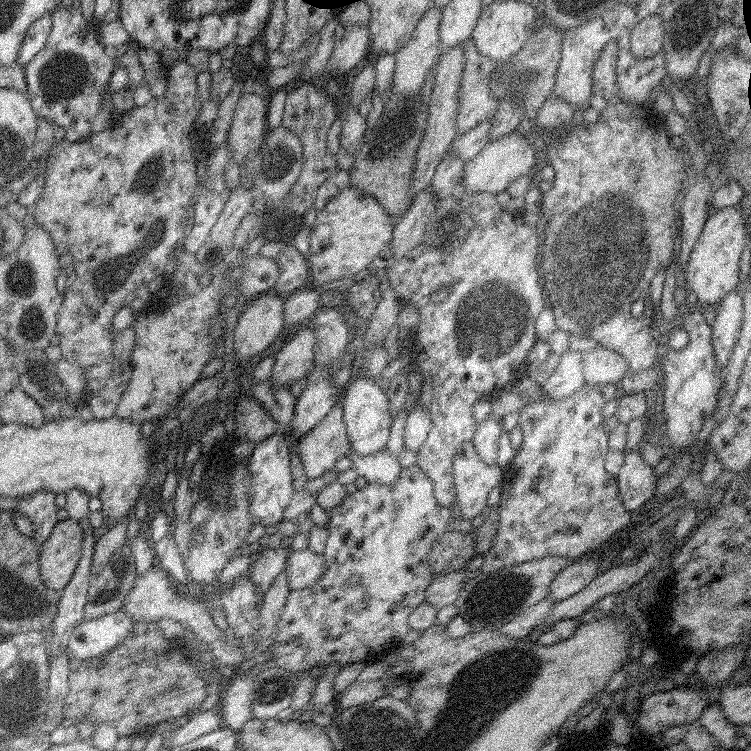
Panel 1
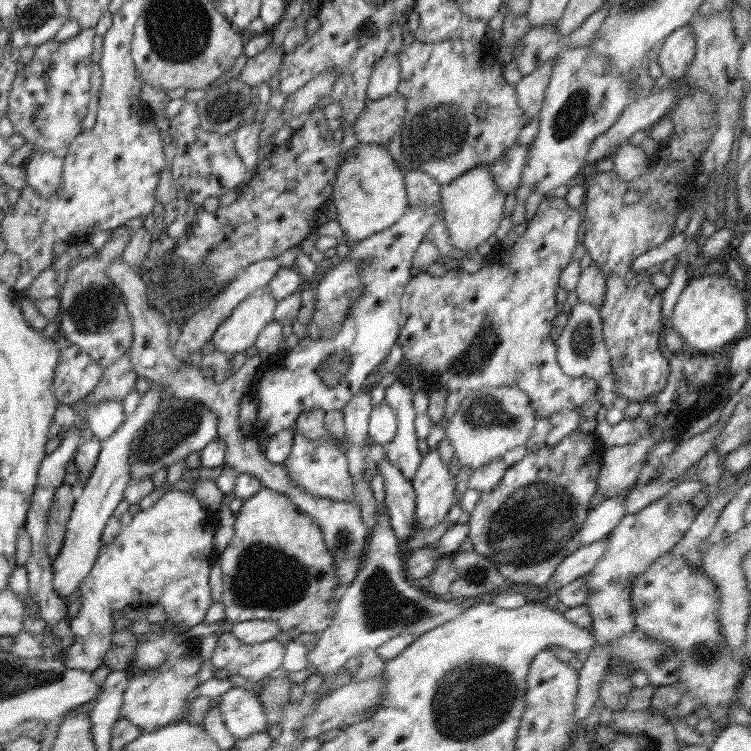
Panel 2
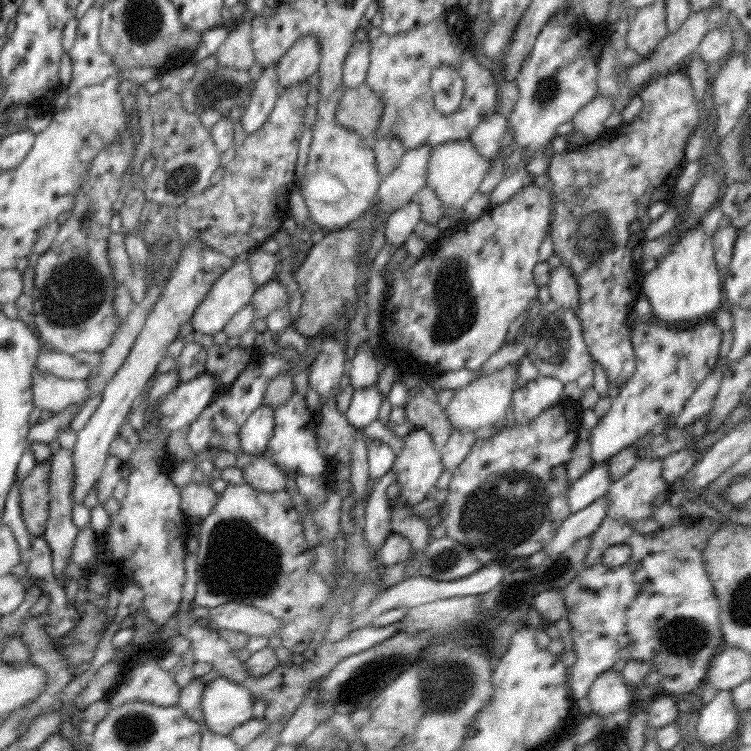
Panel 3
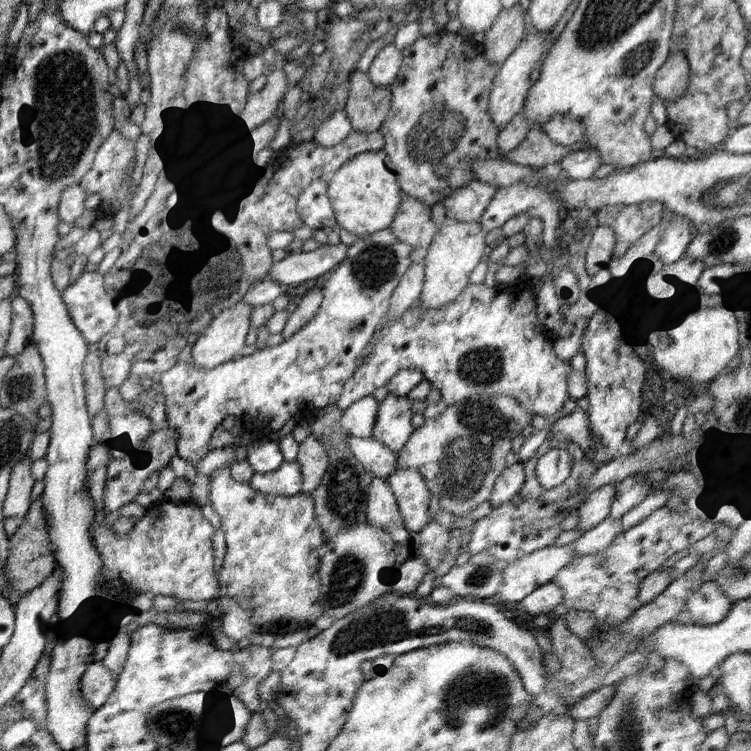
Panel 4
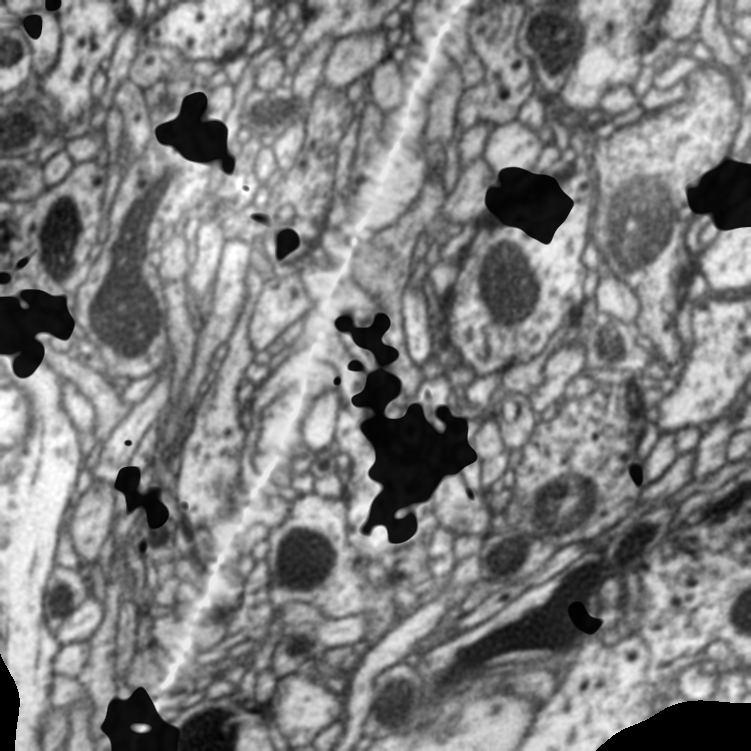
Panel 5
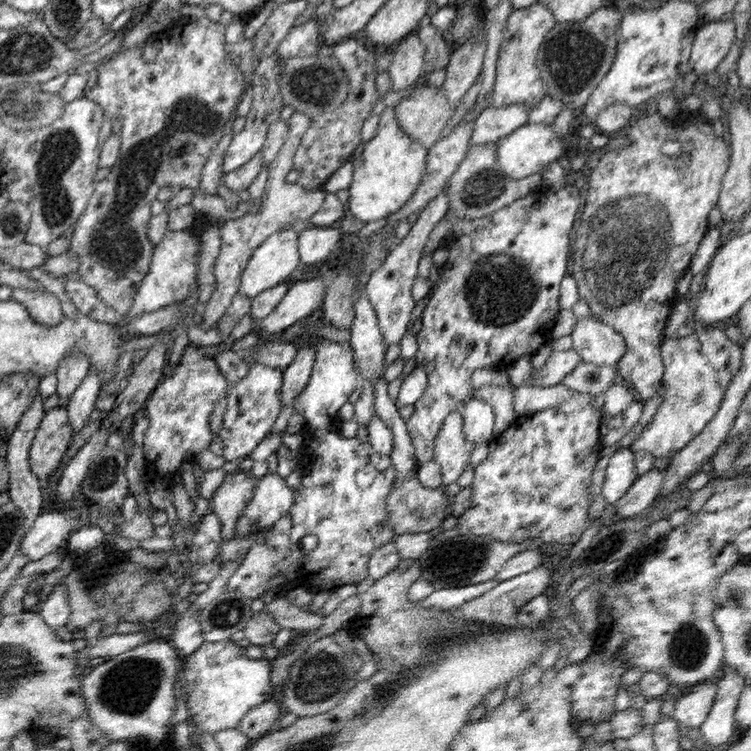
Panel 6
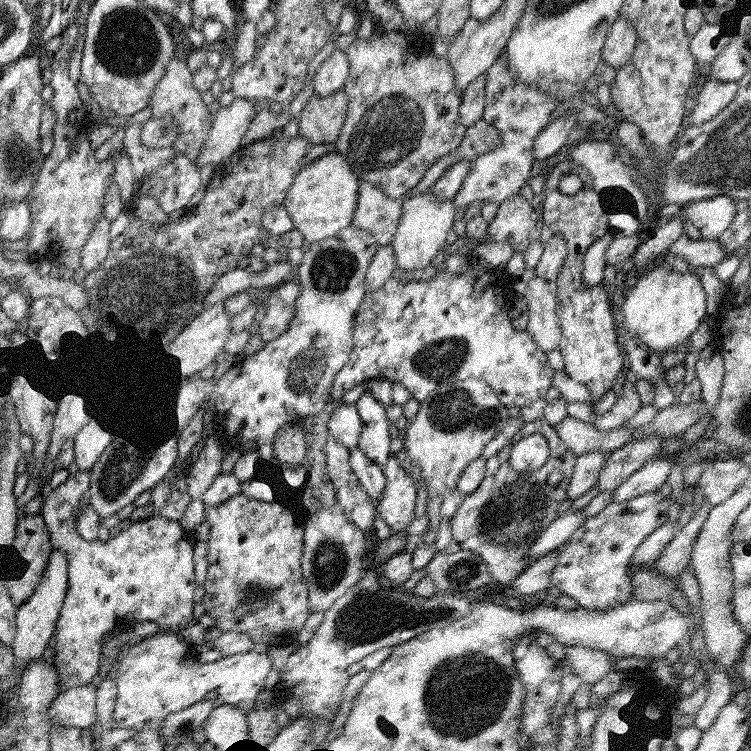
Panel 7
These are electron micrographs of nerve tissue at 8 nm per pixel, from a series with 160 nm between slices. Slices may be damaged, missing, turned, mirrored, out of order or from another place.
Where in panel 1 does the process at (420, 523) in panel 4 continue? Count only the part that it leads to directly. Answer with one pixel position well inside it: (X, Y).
(475, 480)

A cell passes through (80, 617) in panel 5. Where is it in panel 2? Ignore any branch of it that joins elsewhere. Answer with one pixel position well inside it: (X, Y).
(5, 612)

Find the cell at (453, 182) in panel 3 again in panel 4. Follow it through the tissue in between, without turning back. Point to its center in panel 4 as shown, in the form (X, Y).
(458, 248)

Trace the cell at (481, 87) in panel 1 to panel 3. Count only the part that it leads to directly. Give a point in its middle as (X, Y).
(400, 69)

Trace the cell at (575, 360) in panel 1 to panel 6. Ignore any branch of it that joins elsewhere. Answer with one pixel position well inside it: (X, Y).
(561, 364)

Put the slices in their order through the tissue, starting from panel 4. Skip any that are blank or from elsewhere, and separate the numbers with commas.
4, 7, 2, 3, 5, 6, 1

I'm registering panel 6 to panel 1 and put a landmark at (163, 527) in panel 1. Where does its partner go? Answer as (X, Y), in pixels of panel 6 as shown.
(152, 431)

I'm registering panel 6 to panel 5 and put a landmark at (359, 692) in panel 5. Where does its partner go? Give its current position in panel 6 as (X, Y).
(277, 675)

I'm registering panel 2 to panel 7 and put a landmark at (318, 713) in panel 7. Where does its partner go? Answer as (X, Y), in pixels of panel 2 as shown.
(325, 707)

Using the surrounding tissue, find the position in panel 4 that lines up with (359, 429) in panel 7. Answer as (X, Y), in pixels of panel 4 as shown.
(386, 426)

